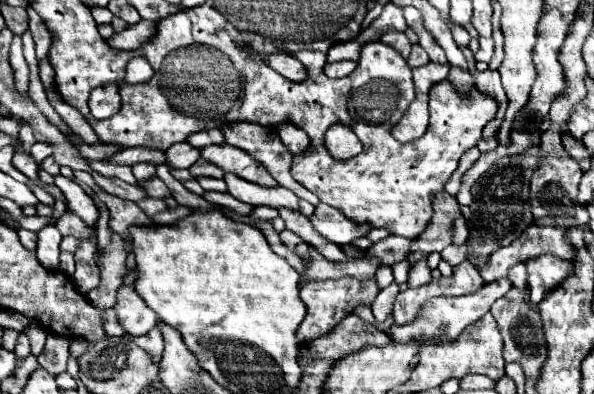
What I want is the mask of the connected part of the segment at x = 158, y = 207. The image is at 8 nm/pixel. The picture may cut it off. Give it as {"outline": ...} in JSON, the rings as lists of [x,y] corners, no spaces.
{"outline":[[[145,197],[145,201],[139,201],[137,203],[149,217],[153,217],[155,213],[159,213],[159,211],[165,211],[165,201],[163,199],[153,199],[153,197]]]}

